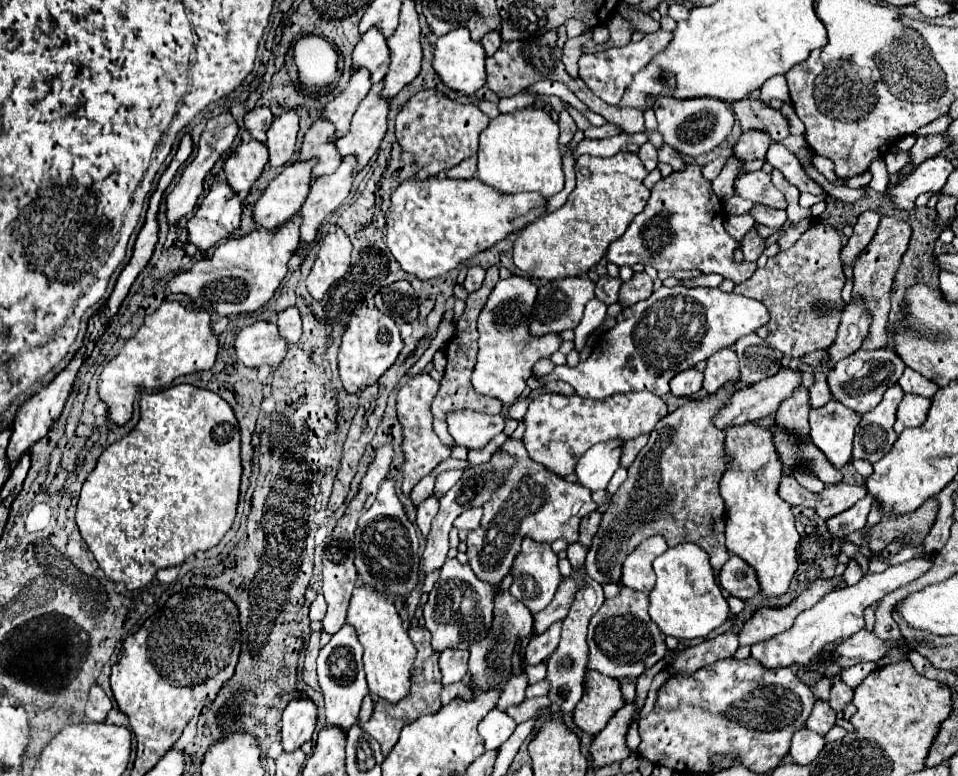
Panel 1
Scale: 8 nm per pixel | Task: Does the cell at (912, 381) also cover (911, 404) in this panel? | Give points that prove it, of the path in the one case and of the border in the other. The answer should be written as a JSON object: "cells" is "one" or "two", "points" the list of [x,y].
{"cells":"two","points":[[905,394],[913,393],[916,395],[921,395],[922,397],[931,398]]}

